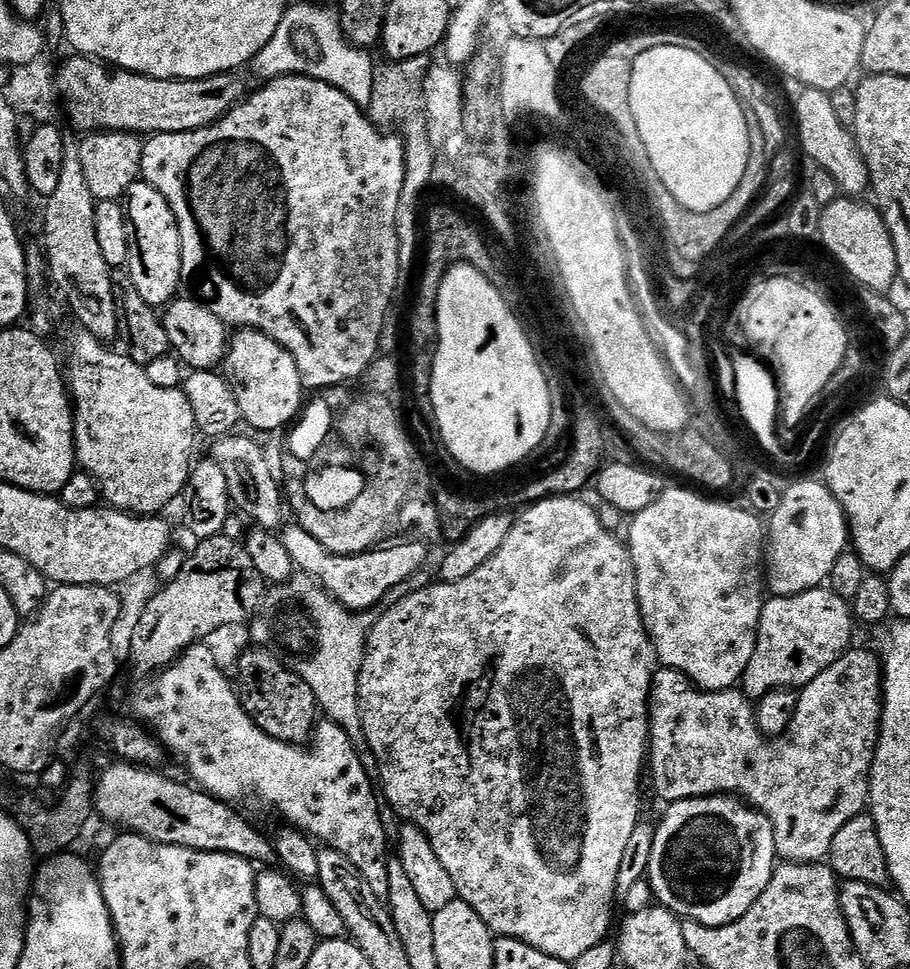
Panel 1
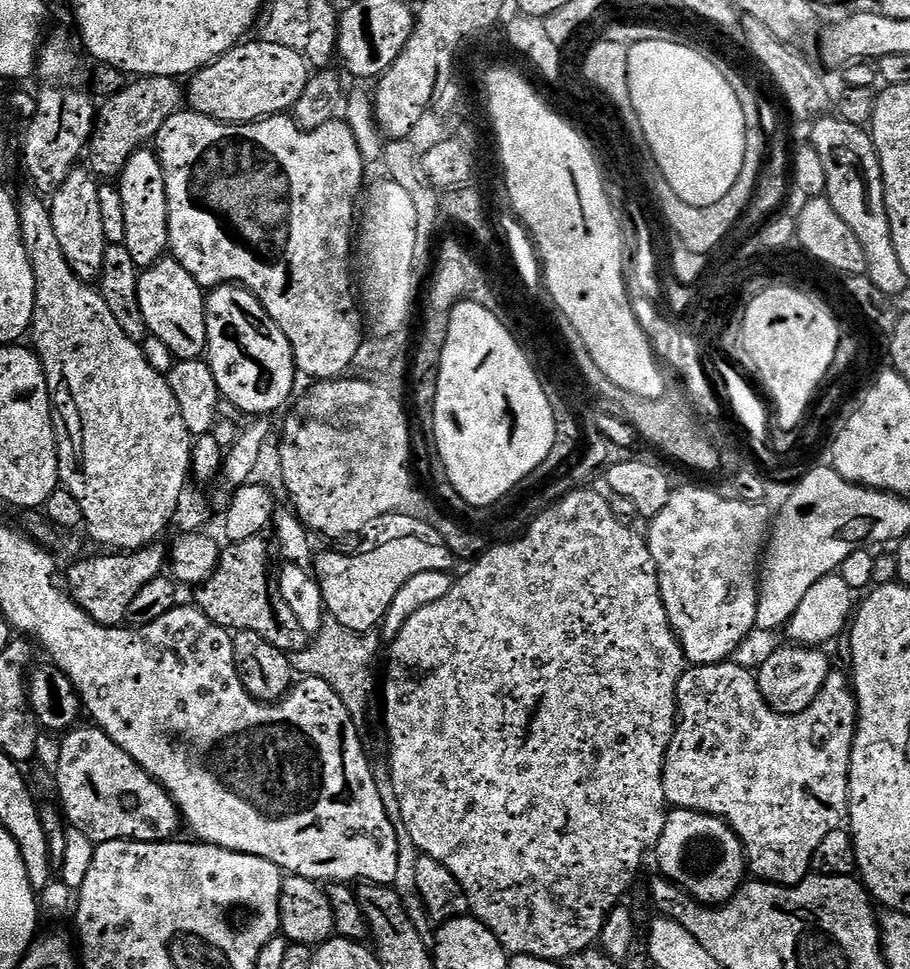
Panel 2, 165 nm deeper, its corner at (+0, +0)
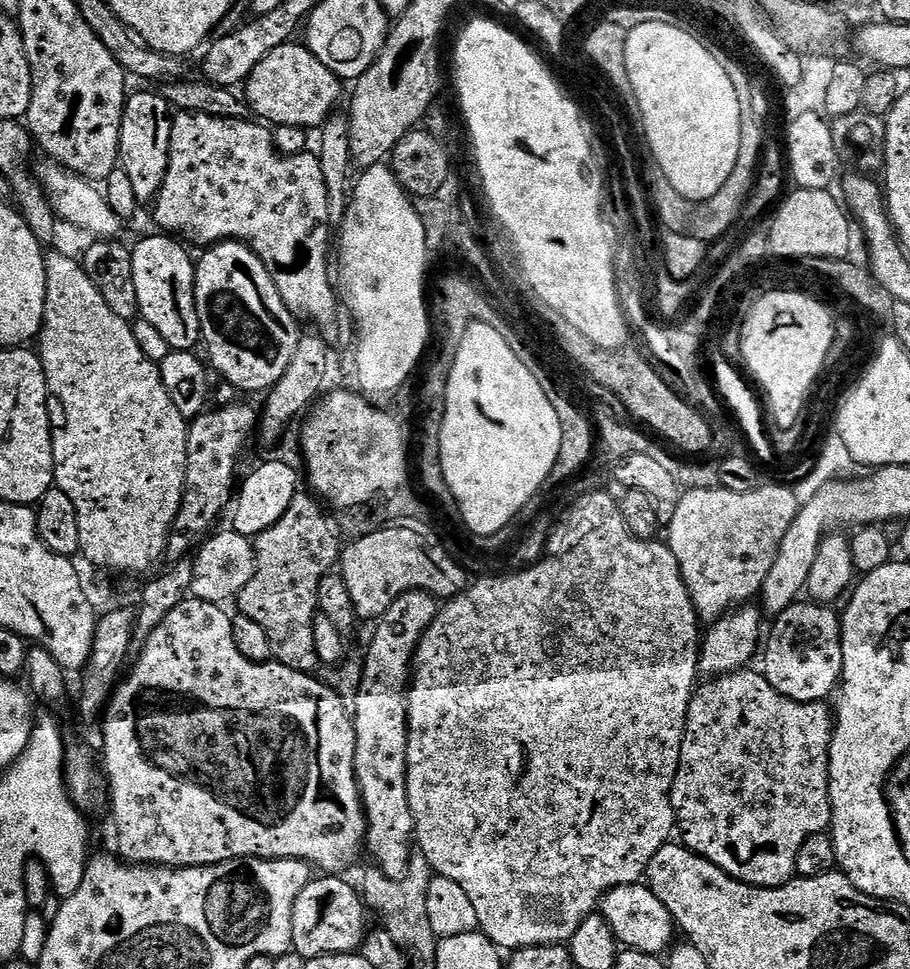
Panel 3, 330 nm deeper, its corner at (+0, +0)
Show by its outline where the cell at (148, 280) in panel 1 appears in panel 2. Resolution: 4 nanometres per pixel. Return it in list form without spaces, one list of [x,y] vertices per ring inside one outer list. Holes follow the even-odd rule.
[[[145,146],[135,152],[126,162],[118,177],[118,187],[122,194],[124,210],[124,242],[134,262],[141,268],[151,268],[159,260],[165,259],[169,251],[168,242],[168,199],[164,171],[160,157],[151,147]]]

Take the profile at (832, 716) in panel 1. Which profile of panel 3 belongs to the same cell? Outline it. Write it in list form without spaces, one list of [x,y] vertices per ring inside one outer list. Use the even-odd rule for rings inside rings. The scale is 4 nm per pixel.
[[[752,670],[727,672],[724,676],[704,682],[708,684],[701,683],[693,691],[692,701],[688,707],[688,721],[684,727],[678,774],[674,778],[674,786],[670,793],[672,809],[676,815],[678,836],[685,848],[689,848],[692,852],[699,852],[702,858],[721,868],[727,876],[733,876],[744,884],[752,884],[755,888],[781,888],[796,876],[796,859],[798,850],[802,850],[802,842],[806,842],[806,838],[819,832],[828,832],[832,822],[832,803],[828,793],[828,751],[832,745],[834,716],[830,708],[828,712],[827,703],[794,702],[778,694],[778,690],[774,690],[774,686],[770,686],[770,682],[766,682],[766,678],[759,671],[748,671]]]

